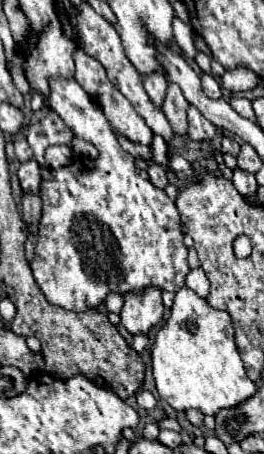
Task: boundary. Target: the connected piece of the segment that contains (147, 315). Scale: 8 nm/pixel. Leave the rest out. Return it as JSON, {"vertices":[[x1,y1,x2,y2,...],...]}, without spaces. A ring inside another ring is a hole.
{"vertices":[[156,286,144,288,140,294,128,292,124,294,124,308,120,312,122,324,130,334,148,332,162,320,164,304,162,304,162,290]]}

